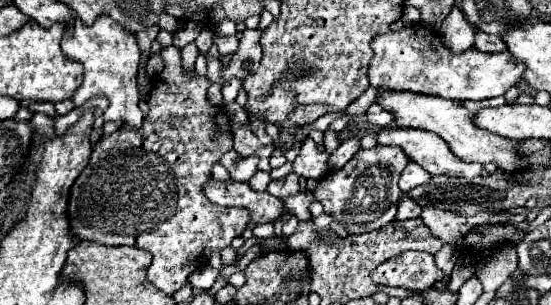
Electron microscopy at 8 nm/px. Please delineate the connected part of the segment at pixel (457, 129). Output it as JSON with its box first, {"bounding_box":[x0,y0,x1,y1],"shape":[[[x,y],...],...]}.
{"bounding_box":[377,91,531,175],"shape":[[[391,91],[383,93],[377,103],[381,103],[389,113],[393,113],[395,125],[397,127],[411,127],[411,129],[423,129],[437,133],[449,149],[463,161],[469,163],[495,163],[497,169],[501,169],[507,175],[521,175],[531,167],[527,161],[527,155],[521,153],[521,143],[519,141],[509,141],[501,135],[495,135],[491,131],[485,131],[473,123],[475,113],[465,109],[461,101],[445,101],[441,97],[429,97],[429,95],[417,95],[417,93],[405,93],[405,91]]]}

